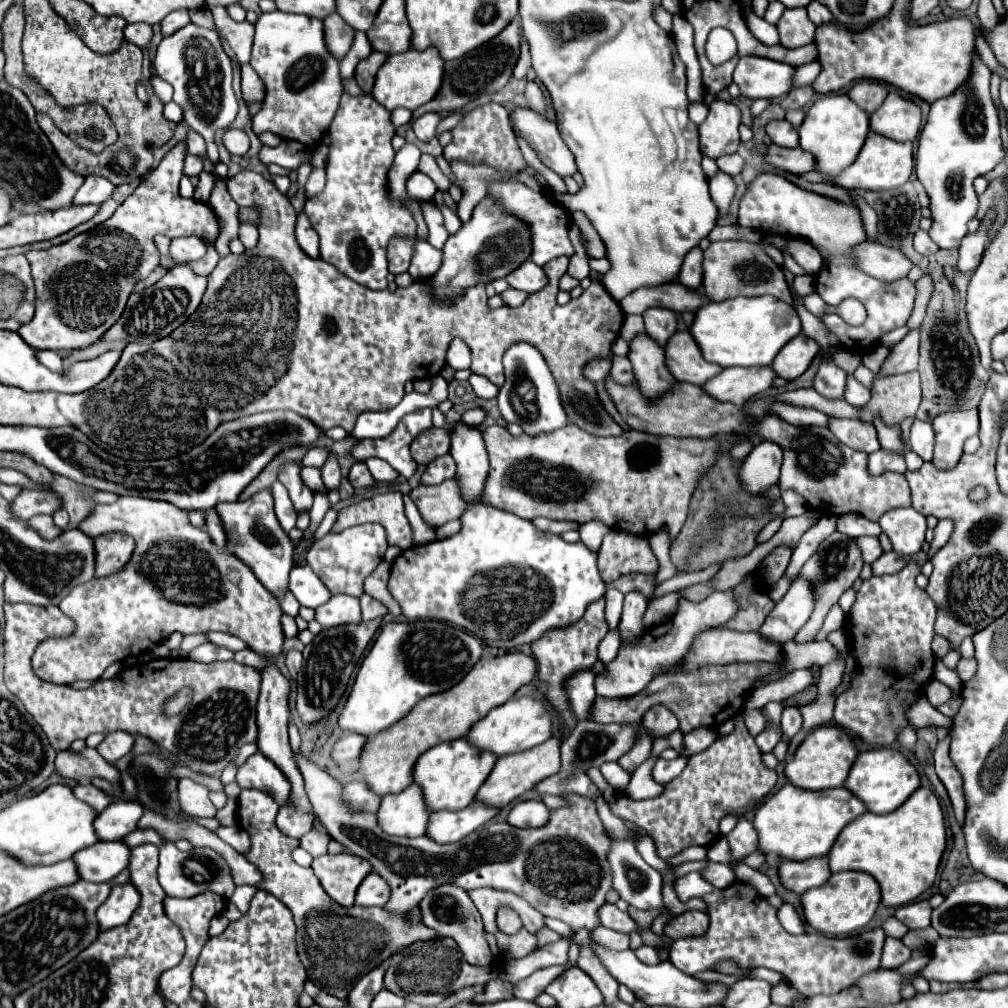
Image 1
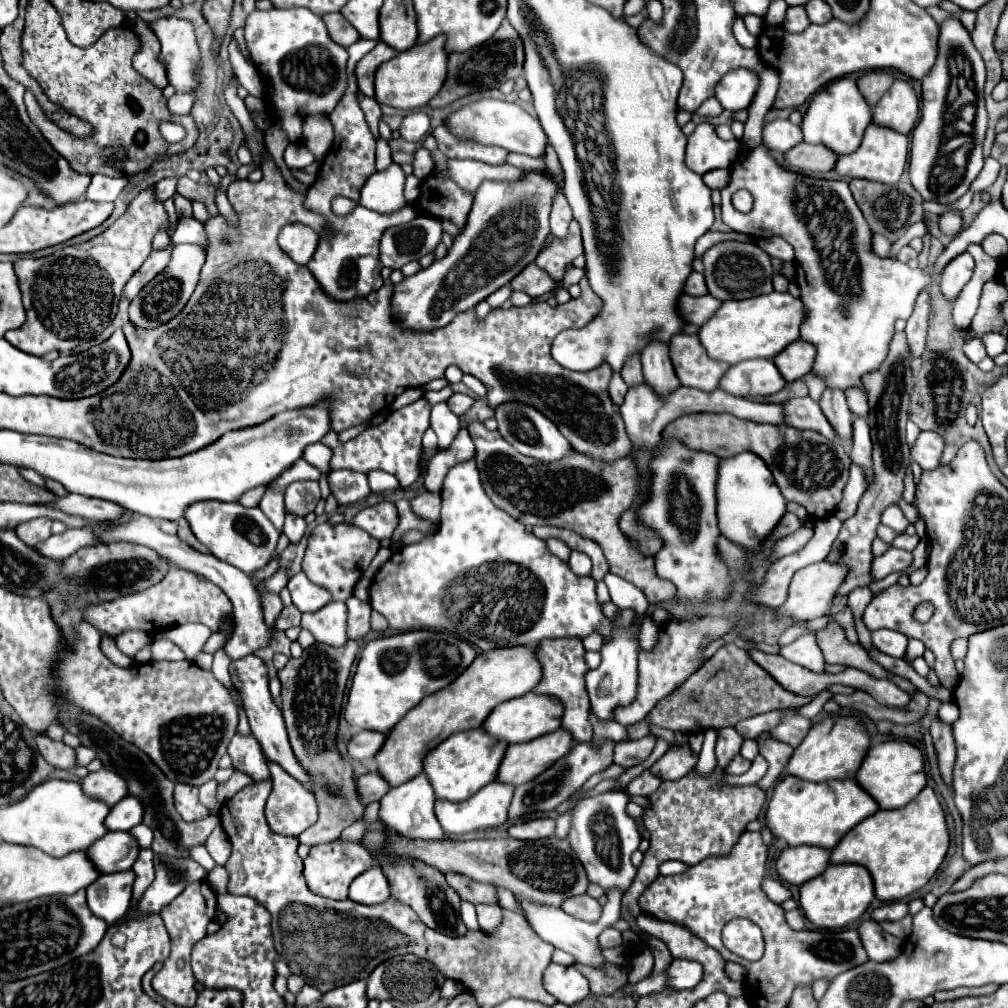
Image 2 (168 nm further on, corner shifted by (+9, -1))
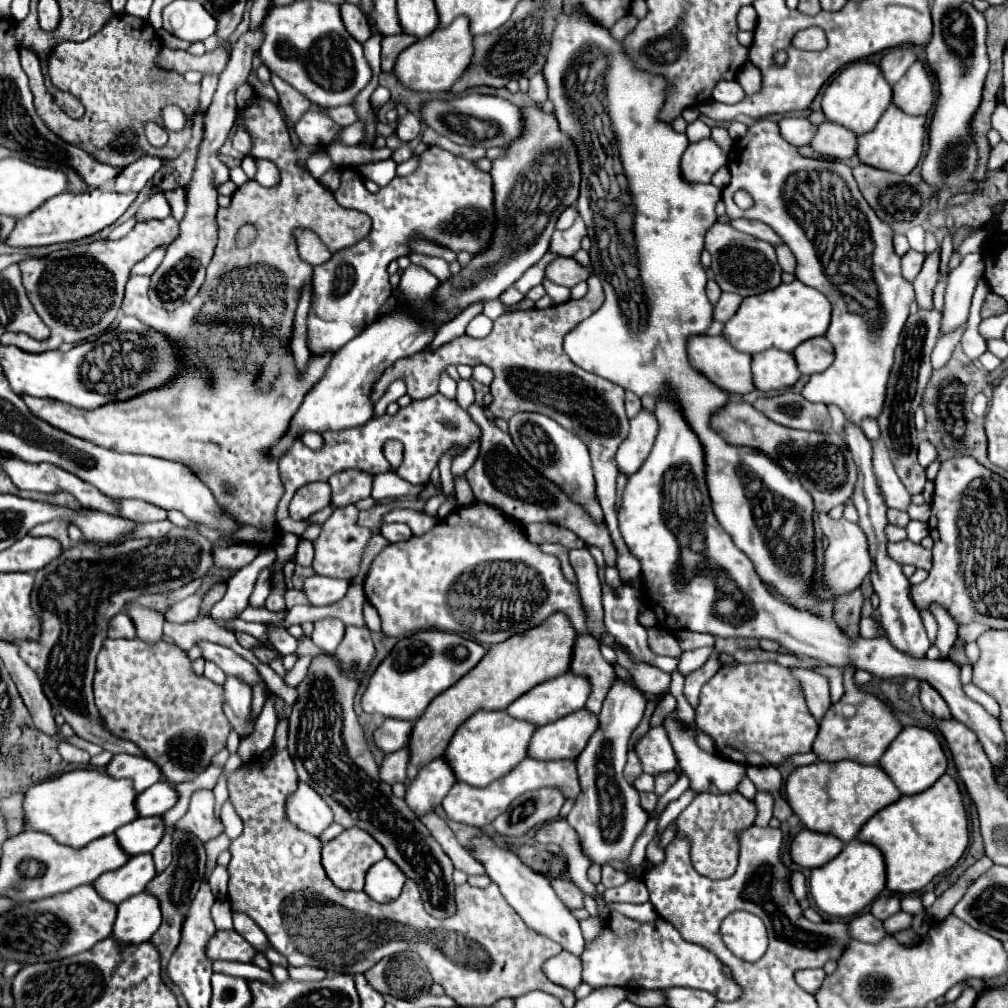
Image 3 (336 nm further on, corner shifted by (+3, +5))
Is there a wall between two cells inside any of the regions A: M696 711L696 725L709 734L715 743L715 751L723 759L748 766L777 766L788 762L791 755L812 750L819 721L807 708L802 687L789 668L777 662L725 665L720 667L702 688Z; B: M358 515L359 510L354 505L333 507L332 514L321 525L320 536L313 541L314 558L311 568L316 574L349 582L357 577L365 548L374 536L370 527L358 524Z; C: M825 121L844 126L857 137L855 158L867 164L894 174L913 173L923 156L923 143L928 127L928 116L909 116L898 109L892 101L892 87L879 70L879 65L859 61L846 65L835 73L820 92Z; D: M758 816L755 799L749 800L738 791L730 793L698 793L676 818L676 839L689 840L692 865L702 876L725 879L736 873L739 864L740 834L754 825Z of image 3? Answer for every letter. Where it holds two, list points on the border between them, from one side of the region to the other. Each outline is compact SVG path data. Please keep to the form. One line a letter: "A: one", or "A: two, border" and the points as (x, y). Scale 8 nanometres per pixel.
A: one
B: one
C: two, border (891, 103), (881, 114), (873, 128), (864, 135), (857, 137)
D: one

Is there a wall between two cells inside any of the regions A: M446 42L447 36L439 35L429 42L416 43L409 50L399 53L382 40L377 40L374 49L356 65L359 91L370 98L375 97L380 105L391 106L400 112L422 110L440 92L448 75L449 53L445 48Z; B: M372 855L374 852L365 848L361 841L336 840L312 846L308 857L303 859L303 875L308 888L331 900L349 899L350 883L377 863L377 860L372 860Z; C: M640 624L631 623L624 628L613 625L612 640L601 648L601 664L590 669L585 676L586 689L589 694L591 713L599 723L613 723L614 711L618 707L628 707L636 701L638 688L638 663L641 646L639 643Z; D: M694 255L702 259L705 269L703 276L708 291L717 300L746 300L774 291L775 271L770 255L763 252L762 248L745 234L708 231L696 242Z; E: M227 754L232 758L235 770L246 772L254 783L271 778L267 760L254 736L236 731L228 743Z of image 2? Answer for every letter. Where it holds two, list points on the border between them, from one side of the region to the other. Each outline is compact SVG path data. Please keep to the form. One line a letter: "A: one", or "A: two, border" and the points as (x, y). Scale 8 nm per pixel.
A: two, border (398, 53), (385, 61), (375, 71), (375, 96)
B: one
C: one
D: two, border (751, 240), (719, 241), (714, 243), (701, 256), (702, 258)
E: one

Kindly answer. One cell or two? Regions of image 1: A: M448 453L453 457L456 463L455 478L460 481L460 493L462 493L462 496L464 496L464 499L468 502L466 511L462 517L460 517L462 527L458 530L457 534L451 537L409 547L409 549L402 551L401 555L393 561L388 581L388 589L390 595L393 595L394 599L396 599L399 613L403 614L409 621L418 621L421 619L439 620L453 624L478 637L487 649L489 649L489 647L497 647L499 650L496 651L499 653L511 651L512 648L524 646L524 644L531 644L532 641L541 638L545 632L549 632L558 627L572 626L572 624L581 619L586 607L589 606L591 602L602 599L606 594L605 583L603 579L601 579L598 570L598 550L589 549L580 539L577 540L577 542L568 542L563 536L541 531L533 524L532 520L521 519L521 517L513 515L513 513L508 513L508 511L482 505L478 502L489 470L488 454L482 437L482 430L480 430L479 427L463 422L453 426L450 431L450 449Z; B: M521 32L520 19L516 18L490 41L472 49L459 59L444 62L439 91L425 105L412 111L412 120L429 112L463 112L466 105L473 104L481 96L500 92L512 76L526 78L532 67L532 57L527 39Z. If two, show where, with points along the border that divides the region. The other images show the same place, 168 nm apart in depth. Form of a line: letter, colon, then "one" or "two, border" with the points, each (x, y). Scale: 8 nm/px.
A: one
B: two, border (521, 33), (519, 35), (518, 59), (514, 64), (512, 75)

